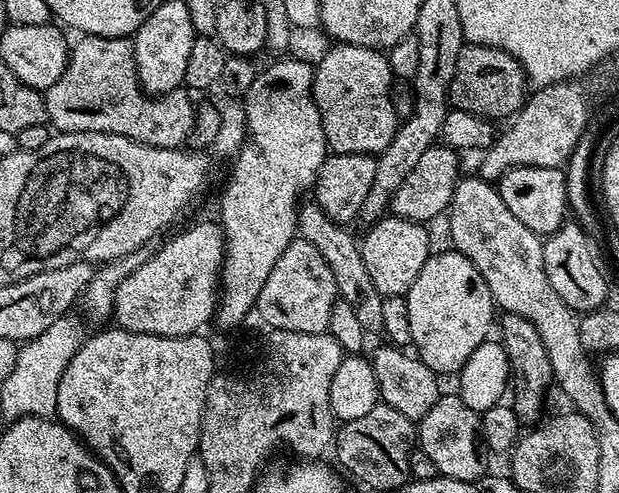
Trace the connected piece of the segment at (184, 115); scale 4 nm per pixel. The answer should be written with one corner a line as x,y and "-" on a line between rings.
83,35
78,38
80,41
70,46
69,56
67,59
67,66
61,75
61,79
57,79
57,83
53,83
53,87
45,90
45,100
47,103
47,121
52,130
61,133
116,133
117,135
125,135
134,141
140,141
146,145
153,147
161,147
162,149
177,149
184,144
191,133
191,127
195,122
195,115
197,112
196,106
191,106
191,101
188,90
180,87
172,91
172,93
164,93
162,95
152,95
139,87
139,80
137,79
137,67
135,66
135,46
126,37
93,37
90,35

